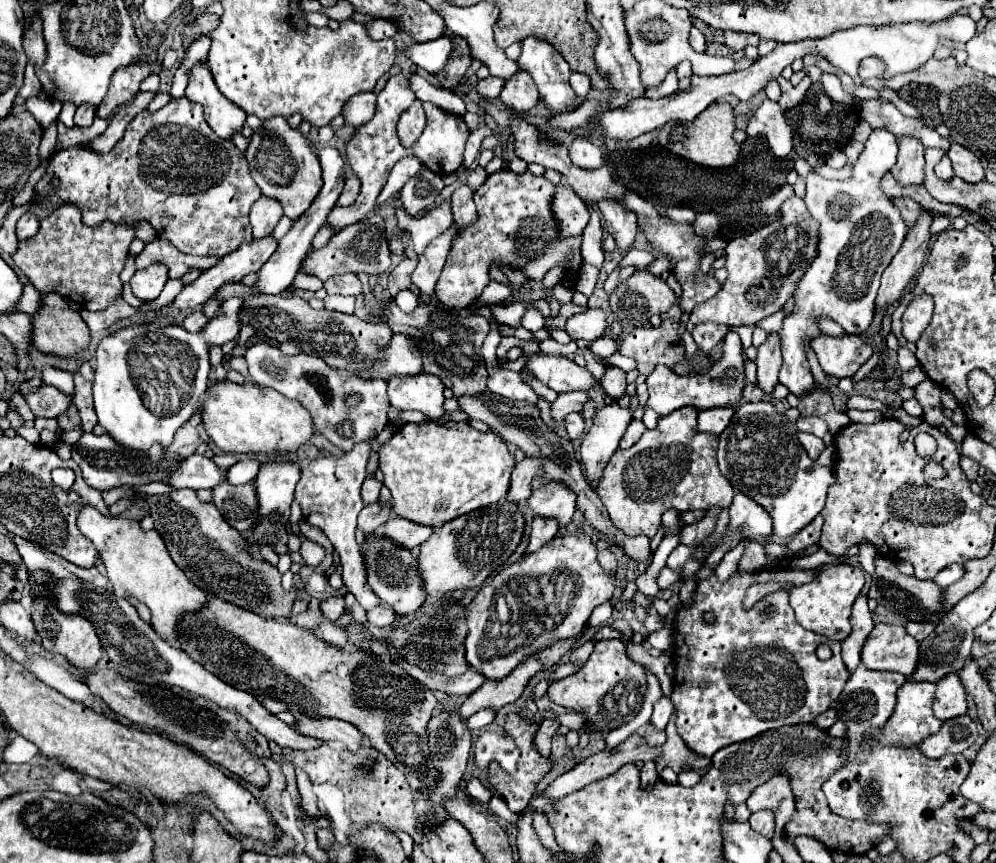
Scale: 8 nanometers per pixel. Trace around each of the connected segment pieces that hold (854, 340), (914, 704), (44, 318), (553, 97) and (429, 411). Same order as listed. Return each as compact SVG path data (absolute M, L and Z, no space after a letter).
M880 331L872 333L872 345L868 337L848 333L842 337L818 335L810 341L810 345L816 351L824 373L838 379L852 377L874 353L886 353Z
M906 681L900 689L898 689L898 703L894 709L894 715L890 717L890 721L886 723L886 727L882 729L882 733L878 735L880 743L884 745L920 745L928 735L936 733L942 725L942 721L938 721L932 713L932 701L934 701L934 683L924 683L924 681Z
M56 293L42 295L40 309L32 321L32 345L44 353L74 357L88 347L88 341L90 341L90 329L84 323L84 319L80 317L80 313L70 309L68 301Z
M526 37L518 63L532 75L540 97L548 103L546 107L550 111L560 113L570 107L568 63L550 43L538 37Z
M420 373L416 377L392 377L388 381L388 397L394 407L422 411L428 419L442 417L442 391L442 381L428 373Z

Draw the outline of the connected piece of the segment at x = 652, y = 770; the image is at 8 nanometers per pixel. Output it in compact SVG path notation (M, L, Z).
M654 761L644 763L644 767L640 769L640 779L642 779L644 787L650 787L652 783L658 781L658 771L656 771L656 763Z

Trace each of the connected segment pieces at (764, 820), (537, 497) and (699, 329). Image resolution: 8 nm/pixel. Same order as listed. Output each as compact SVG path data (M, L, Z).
M756 811L750 815L750 825L756 833L772 839L774 837L774 819L772 811Z
M544 481L544 487L532 491L528 503L538 517L554 517L558 519L560 529L564 529L574 515L576 495L572 495L564 483Z
M707 322L695 325L691 335L696 343L700 343L702 351L704 351L706 355L710 355L712 349L723 340L729 332L730 329L726 325Z

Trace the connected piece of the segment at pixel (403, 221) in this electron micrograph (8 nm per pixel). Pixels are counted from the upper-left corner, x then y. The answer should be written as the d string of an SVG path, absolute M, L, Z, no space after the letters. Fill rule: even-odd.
M399 193L394 196L398 228L402 231L410 231L414 249L418 255L422 255L422 251L428 247L428 243L450 227L450 223L452 223L450 199L446 199L442 205L438 205L436 211L426 213L418 219L418 217L411 217L405 212Z

